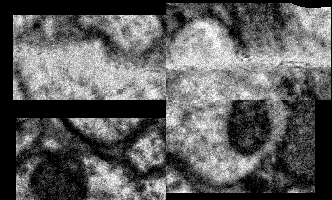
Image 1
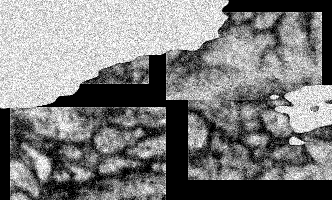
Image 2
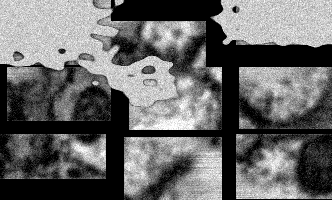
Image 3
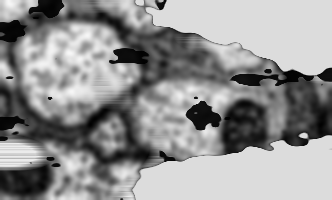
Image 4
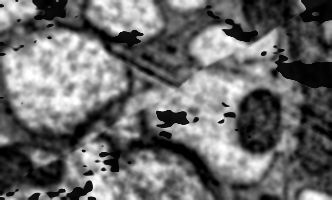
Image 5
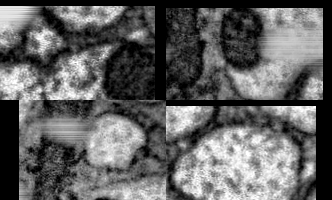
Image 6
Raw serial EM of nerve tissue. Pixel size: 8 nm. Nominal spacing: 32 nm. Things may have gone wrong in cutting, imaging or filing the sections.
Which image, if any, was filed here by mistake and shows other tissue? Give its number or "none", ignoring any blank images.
2

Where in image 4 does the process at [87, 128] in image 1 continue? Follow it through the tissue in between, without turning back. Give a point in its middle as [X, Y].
[70, 70]

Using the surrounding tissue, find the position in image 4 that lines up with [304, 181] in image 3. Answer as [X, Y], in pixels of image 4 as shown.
[41, 183]

